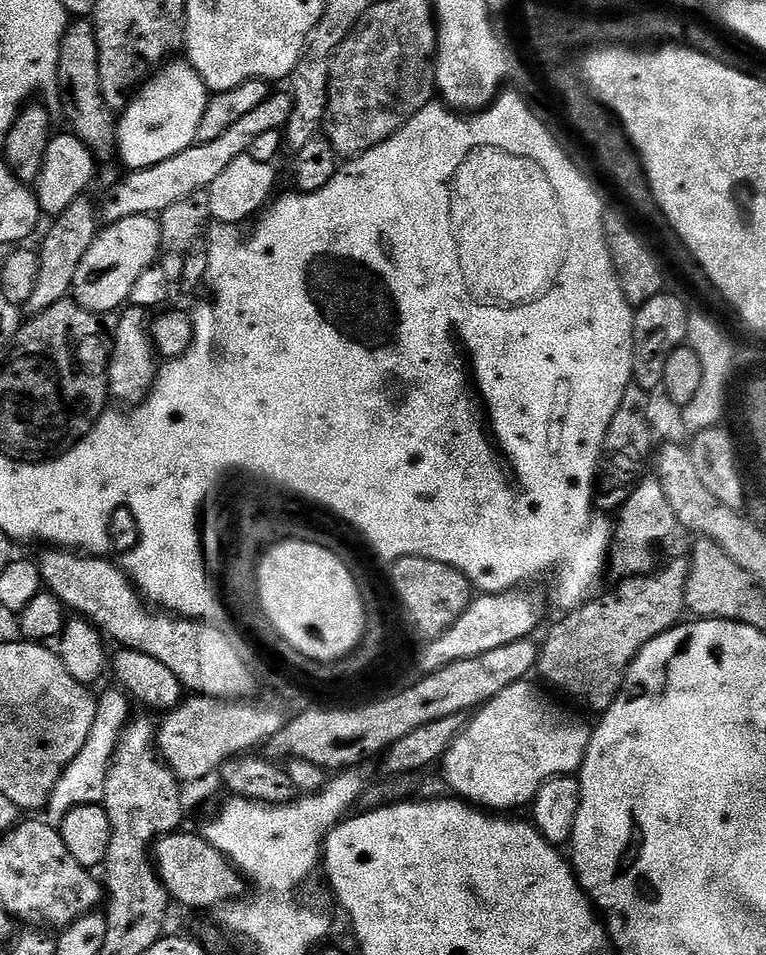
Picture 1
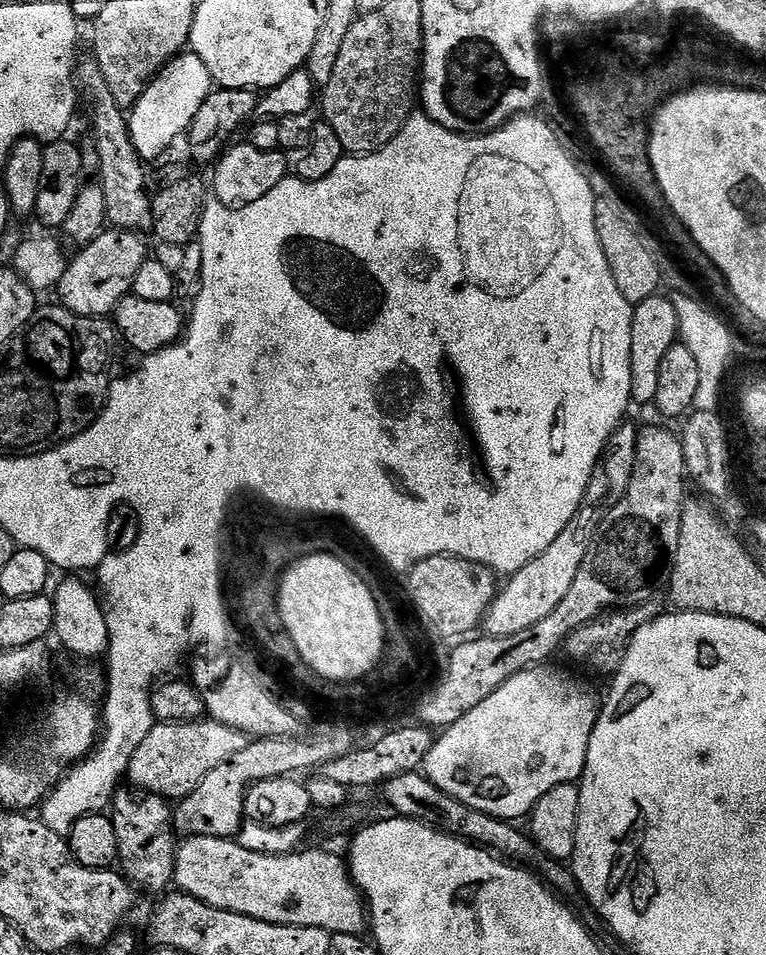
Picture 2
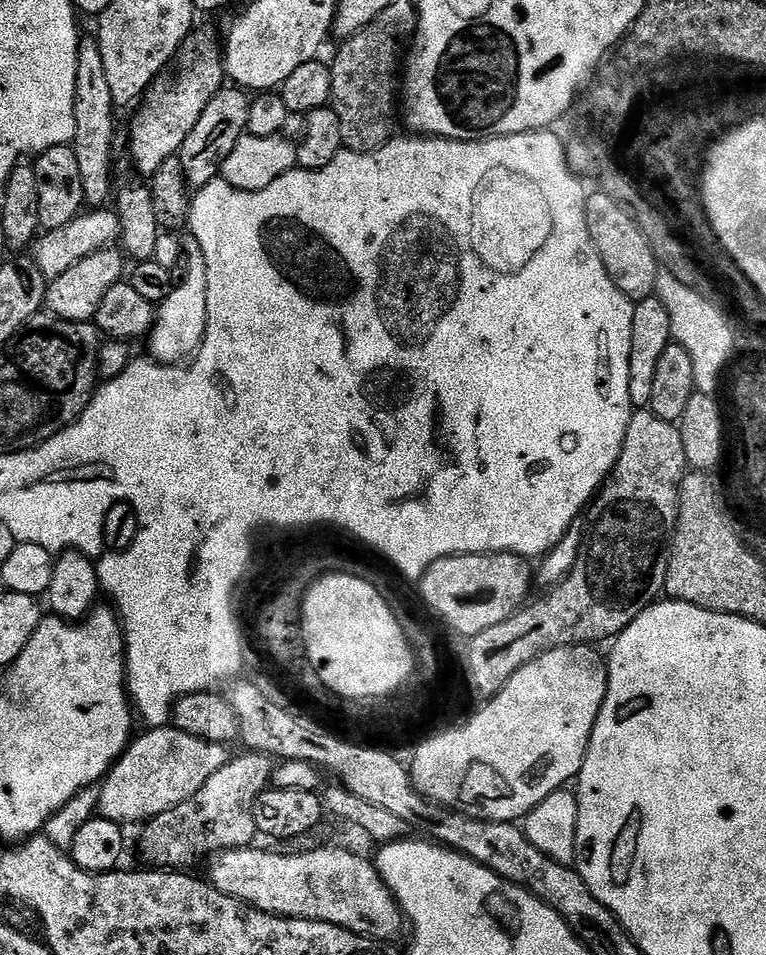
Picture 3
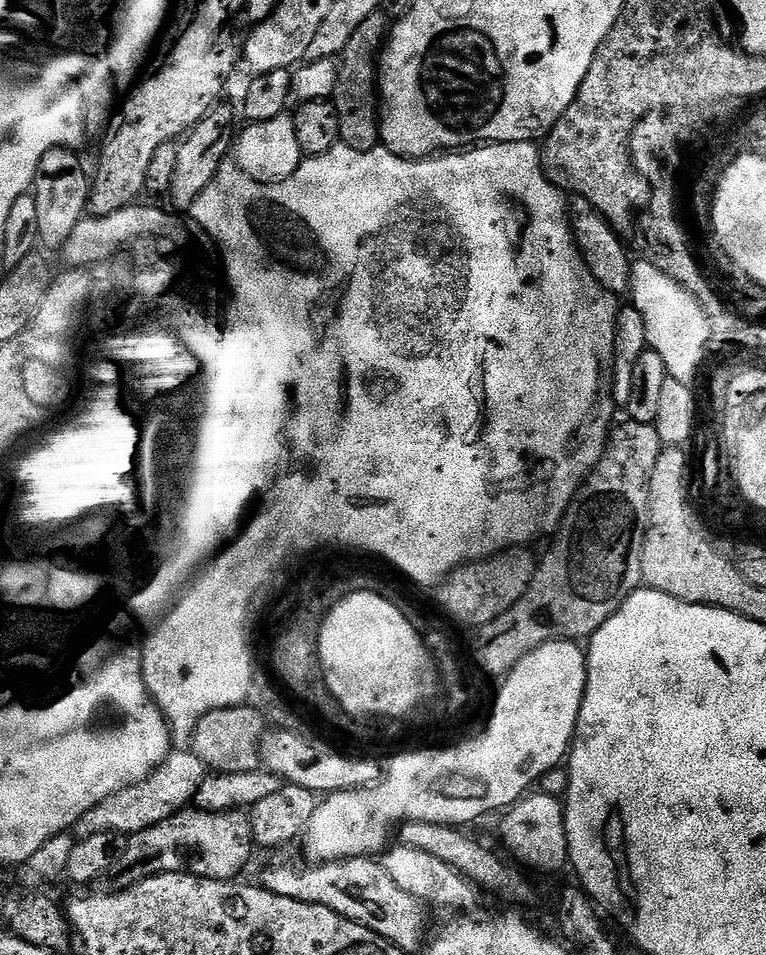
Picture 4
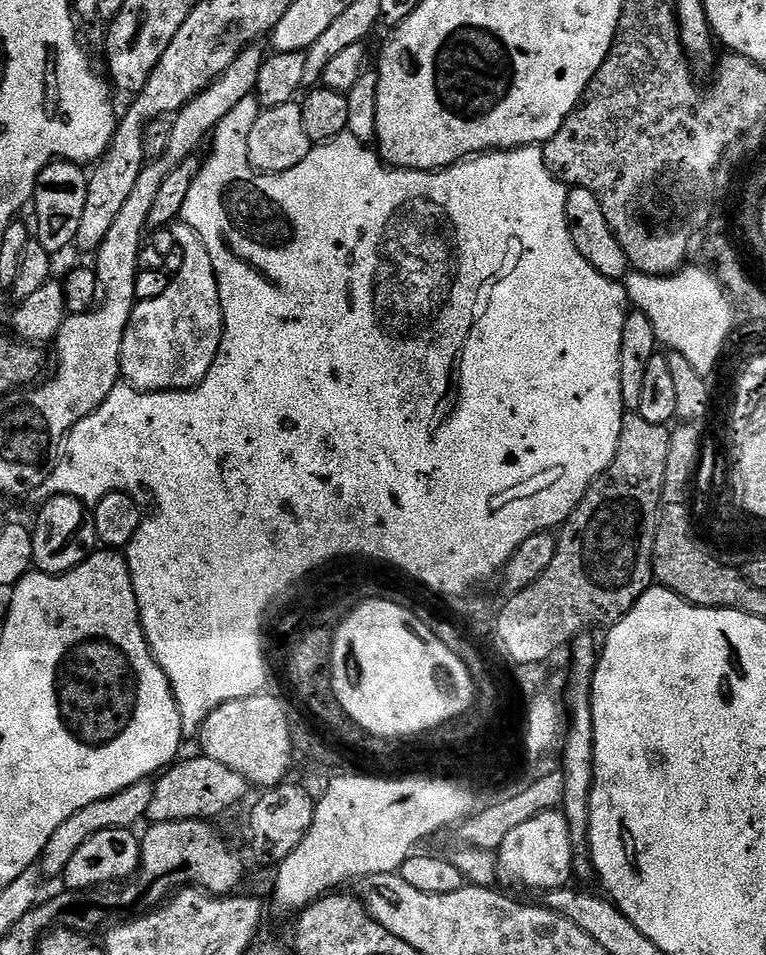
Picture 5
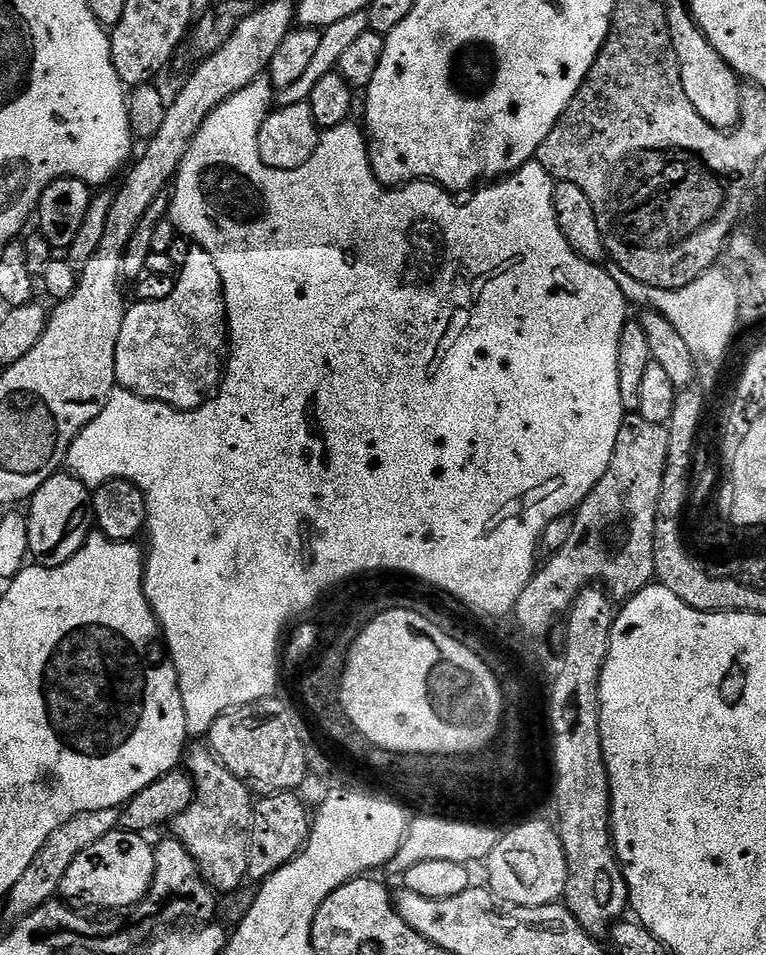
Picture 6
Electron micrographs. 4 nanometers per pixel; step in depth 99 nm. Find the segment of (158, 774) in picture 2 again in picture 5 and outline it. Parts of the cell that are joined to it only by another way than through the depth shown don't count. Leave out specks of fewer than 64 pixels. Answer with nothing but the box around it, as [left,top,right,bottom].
[38,782,152,878]

